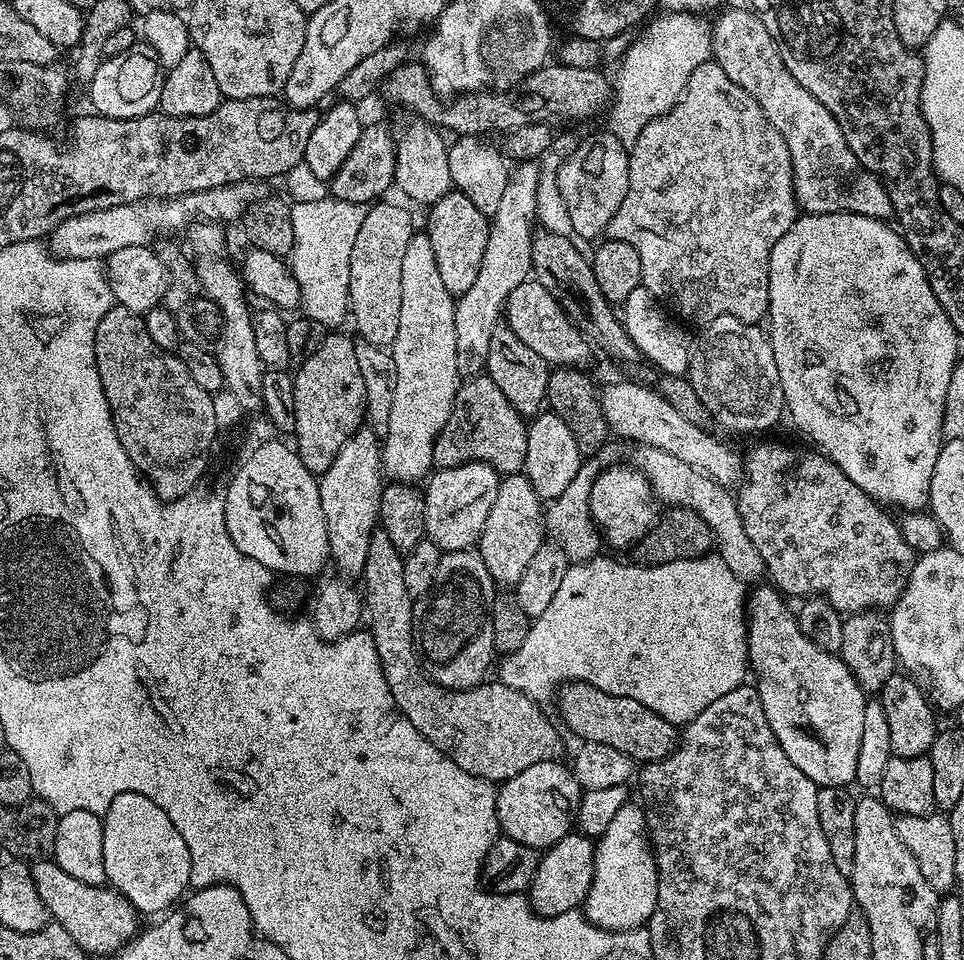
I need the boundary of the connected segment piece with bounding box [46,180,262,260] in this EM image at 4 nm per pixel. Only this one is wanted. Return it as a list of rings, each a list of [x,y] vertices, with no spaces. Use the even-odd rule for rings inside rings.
[[[243,180],[241,184],[227,184],[221,188],[211,188],[205,192],[190,192],[182,196],[175,198],[169,198],[166,200],[158,200],[155,198],[149,198],[139,204],[123,204],[122,206],[110,206],[106,210],[94,210],[93,212],[87,212],[86,214],[78,214],[77,216],[71,216],[66,222],[62,222],[57,226],[57,228],[52,229],[50,235],[47,237],[46,244],[50,249],[53,256],[62,260],[100,260],[101,258],[106,258],[110,254],[114,254],[118,250],[123,250],[125,246],[148,246],[153,242],[152,239],[159,241],[161,238],[159,236],[164,236],[167,232],[176,232],[181,228],[181,230],[187,229],[189,225],[193,222],[225,222],[224,220],[234,220],[234,222],[239,221],[243,216],[244,212],[251,207],[257,200],[262,196],[262,191],[260,191],[261,185],[259,183],[253,182],[251,180]]]

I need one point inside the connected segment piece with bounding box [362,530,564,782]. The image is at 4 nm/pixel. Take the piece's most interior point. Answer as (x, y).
(493, 731)

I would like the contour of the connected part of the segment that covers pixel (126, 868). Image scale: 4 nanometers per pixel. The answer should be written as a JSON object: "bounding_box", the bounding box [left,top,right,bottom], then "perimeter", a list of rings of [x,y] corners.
{"bounding_box":[102,792,190,913],"perimeter":[[[133,792],[118,794],[118,798],[114,798],[114,802],[110,802],[108,809],[102,813],[102,819],[102,862],[106,866],[107,883],[121,892],[135,906],[137,913],[167,913],[190,888],[190,850],[186,850],[186,842],[182,834],[178,834],[178,826],[166,818],[166,810],[162,810],[162,806],[154,806],[146,794]]]}

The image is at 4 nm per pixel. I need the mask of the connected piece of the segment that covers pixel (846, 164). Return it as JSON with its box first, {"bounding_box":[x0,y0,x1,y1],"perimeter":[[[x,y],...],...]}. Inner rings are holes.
{"bounding_box":[711,6,893,221],"perimeter":[[[741,6],[723,12],[719,13],[721,16],[711,25],[714,63],[722,66],[730,80],[755,98],[758,106],[762,106],[764,117],[774,126],[774,130],[778,130],[778,134],[782,134],[792,159],[792,189],[797,205],[805,213],[814,216],[849,212],[887,221],[893,215],[892,203],[886,190],[880,185],[880,180],[872,172],[867,172],[858,158],[854,158],[854,150],[846,146],[846,138],[842,138],[842,130],[834,114],[830,114],[830,110],[826,110],[826,106],[822,106],[822,102],[818,102],[818,98],[814,98],[814,94],[810,94],[810,90],[803,88],[790,74],[790,70],[786,70],[780,57],[780,46],[770,30],[766,30],[756,13],[747,7]]]}

